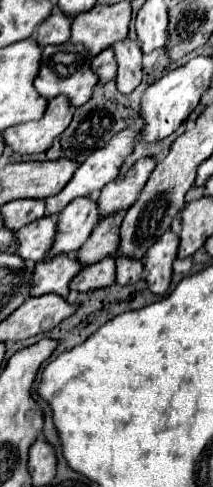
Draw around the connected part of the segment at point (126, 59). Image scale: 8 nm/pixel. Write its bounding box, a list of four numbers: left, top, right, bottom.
[114,40,142,94]

